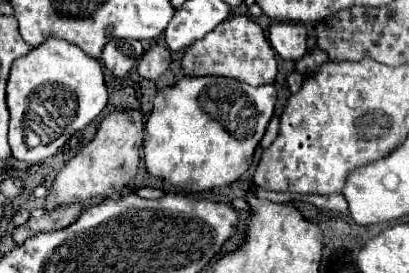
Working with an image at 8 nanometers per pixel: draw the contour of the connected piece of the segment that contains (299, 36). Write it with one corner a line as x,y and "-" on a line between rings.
273,24
269,30
269,42
281,54
283,60
299,60
305,54
307,30
301,24

